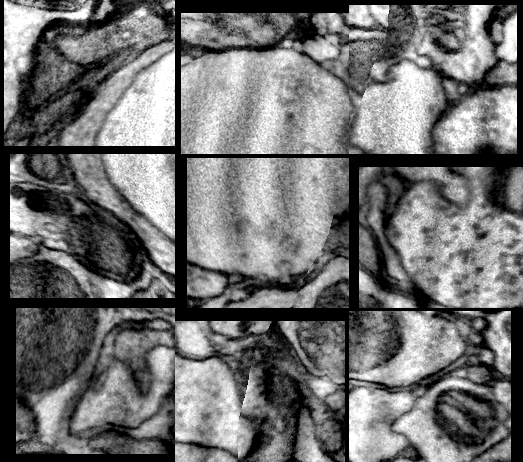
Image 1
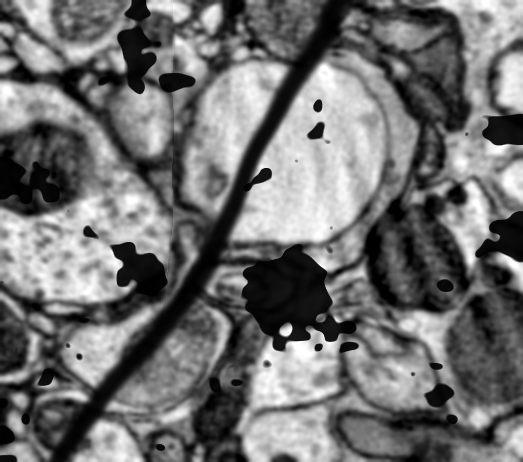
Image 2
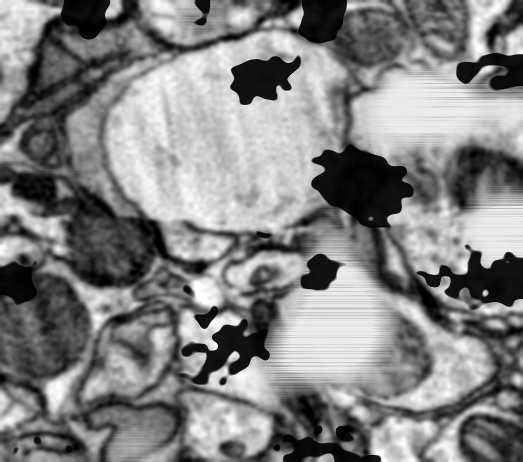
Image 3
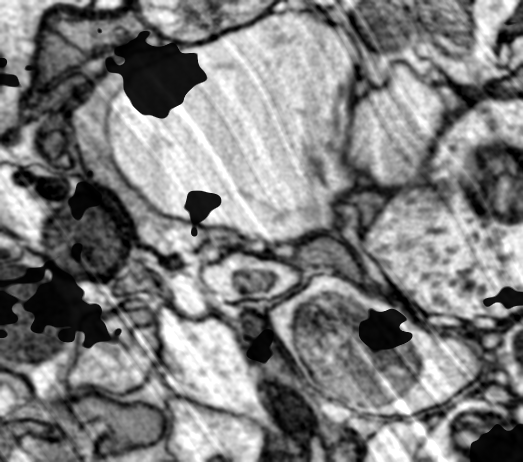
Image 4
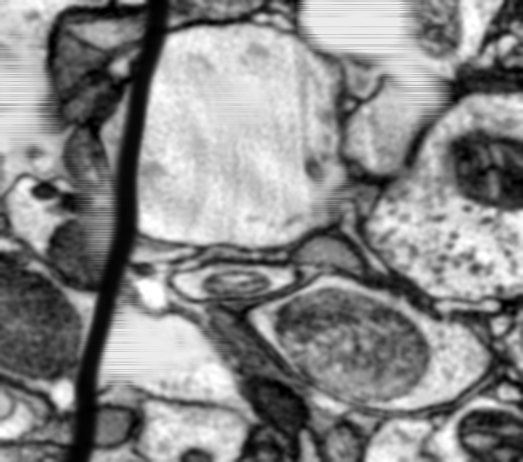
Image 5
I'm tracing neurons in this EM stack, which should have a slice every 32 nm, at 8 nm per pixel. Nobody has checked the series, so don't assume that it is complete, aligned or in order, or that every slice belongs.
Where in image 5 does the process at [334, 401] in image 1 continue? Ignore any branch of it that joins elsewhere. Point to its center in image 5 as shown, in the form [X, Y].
[367, 423]

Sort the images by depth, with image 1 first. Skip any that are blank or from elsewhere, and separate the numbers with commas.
1, 3, 4, 5, 2

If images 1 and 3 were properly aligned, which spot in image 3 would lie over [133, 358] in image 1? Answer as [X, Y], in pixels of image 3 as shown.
[130, 341]

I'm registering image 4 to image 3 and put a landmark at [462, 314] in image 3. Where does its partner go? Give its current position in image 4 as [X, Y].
[438, 318]

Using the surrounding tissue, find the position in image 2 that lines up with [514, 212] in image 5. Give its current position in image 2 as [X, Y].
[21, 215]

